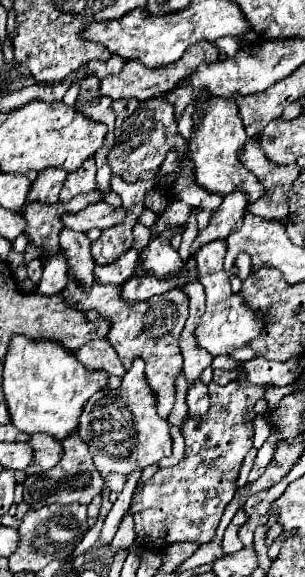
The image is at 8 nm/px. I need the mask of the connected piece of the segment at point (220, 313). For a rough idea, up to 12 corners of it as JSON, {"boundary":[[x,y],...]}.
{"boundary":[[224,240],[196,252],[206,312],[194,332],[212,356],[248,346],[270,312],[246,306],[222,268]]}

